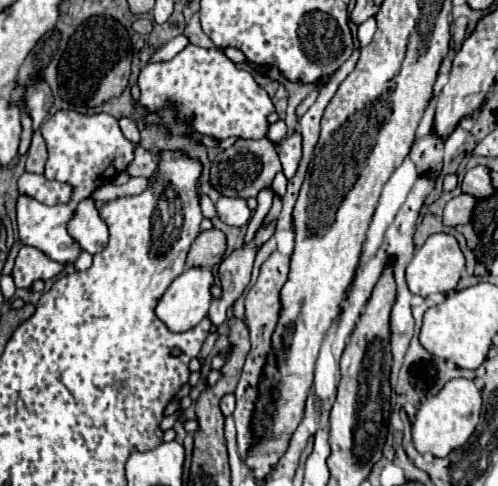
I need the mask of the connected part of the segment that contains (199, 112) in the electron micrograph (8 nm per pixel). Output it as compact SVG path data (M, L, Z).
M187 45L171 61L149 63L141 69L139 89L143 107L159 109L167 101L175 101L181 117L193 119L191 123L201 135L211 135L221 141L231 135L241 139L265 137L269 129L267 115L275 111L271 97L255 83L249 71L239 69L219 49L201 49L197 45Z

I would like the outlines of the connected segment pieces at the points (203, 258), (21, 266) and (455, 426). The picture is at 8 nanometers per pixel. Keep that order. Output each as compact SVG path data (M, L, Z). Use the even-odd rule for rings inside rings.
M219 229L201 231L189 249L187 267L219 265L223 259L223 253L225 253L225 235Z
M23 245L15 257L15 265L11 271L11 277L15 281L15 287L19 289L27 289L31 287L33 281L37 279L53 279L63 271L63 265L57 261L51 261L49 257L45 257L39 249L35 247L27 247Z
M451 379L437 391L437 395L427 397L419 403L413 419L413 445L419 453L431 453L435 457L447 457L453 449L461 447L477 427L481 415L481 391L469 379Z

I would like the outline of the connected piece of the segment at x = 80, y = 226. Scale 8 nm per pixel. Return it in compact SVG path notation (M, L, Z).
M83 199L69 219L69 235L77 239L79 247L87 253L99 253L109 241L109 231L97 213L93 199Z

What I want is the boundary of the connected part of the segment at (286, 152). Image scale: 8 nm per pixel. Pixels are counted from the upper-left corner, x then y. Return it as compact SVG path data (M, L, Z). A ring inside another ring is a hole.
M295 131L293 135L285 137L285 141L279 147L279 159L283 165L283 173L287 179L291 179L299 167L301 159L301 133Z

